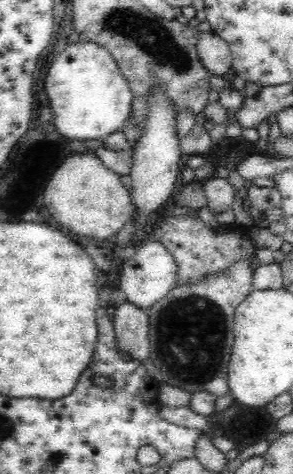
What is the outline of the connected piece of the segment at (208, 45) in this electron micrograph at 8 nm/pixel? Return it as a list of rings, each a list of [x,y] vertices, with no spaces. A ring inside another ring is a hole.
[[[212,29],[199,34],[197,52],[211,75],[222,76],[233,67],[233,55],[228,44]]]

